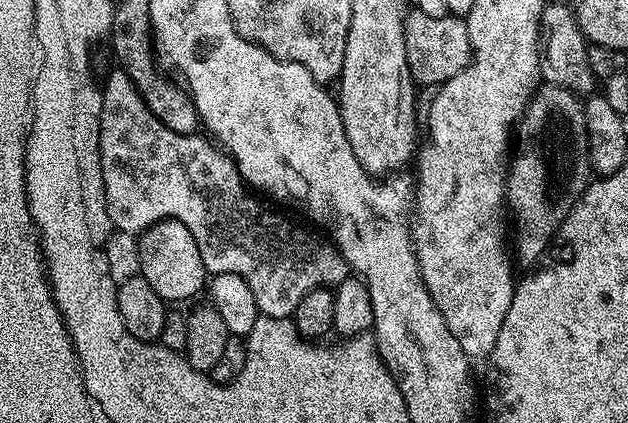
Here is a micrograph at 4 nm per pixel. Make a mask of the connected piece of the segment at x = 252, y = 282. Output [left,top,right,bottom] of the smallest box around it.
[99,67,349,318]

